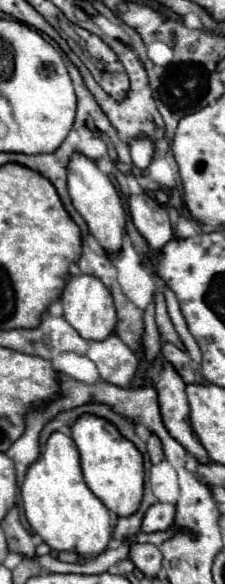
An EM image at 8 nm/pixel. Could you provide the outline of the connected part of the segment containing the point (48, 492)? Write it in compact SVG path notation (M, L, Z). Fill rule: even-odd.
M62 433L50 435L40 459L28 469L20 493L32 531L40 535L52 551L68 551L76 553L78 557L92 559L108 547L112 539L110 513L86 487L80 471L80 457L70 437Z

